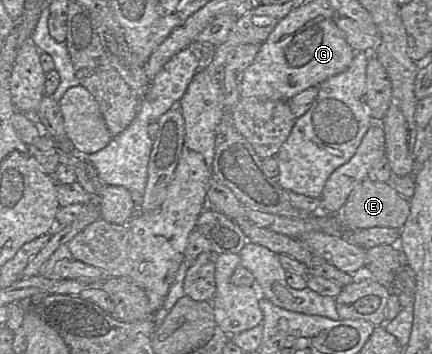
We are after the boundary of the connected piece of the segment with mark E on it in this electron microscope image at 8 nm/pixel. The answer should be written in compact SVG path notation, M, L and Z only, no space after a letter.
M365 178L350 194L338 218L349 230L372 227L402 229L410 213L409 201L400 196L391 183L373 182Z

